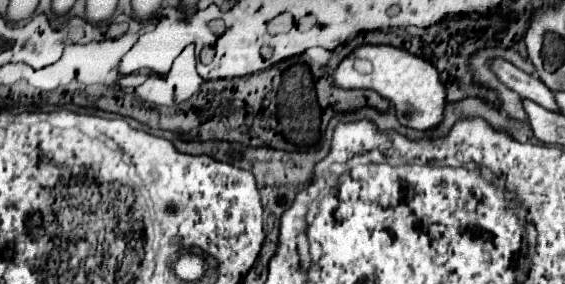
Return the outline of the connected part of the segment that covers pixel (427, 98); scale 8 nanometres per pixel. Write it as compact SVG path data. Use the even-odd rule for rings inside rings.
M363 44L359 48L355 48L347 58L341 60L341 64L335 70L335 86L339 88L371 88L375 92L379 92L383 98L387 98L395 110L397 110L397 118L403 126L409 128L417 128L417 130L429 130L433 126L437 126L441 122L443 116L443 106L445 106L445 88L439 82L437 70L433 64L429 64L427 60L413 56L405 50L399 50L395 46L385 46L385 44Z

